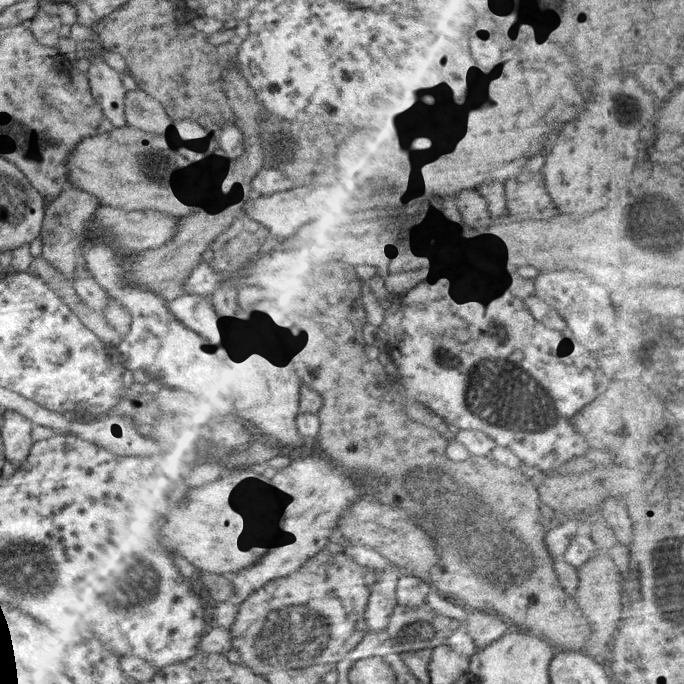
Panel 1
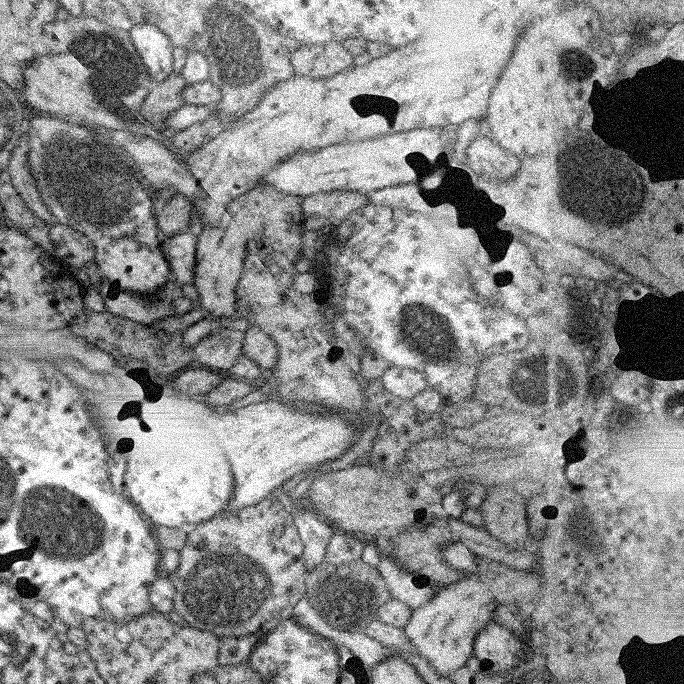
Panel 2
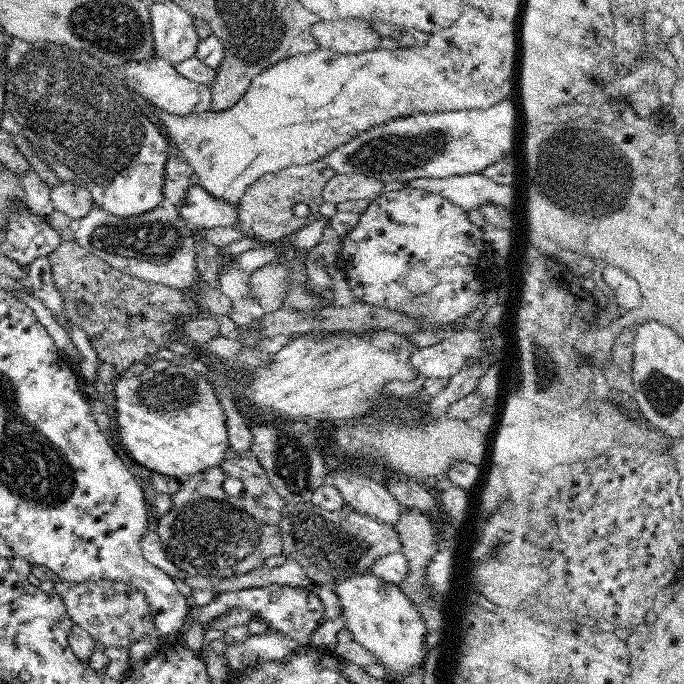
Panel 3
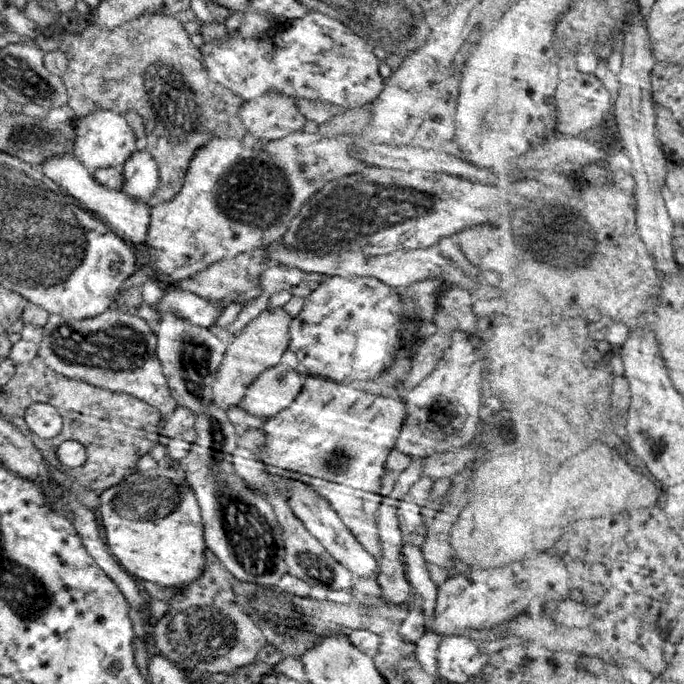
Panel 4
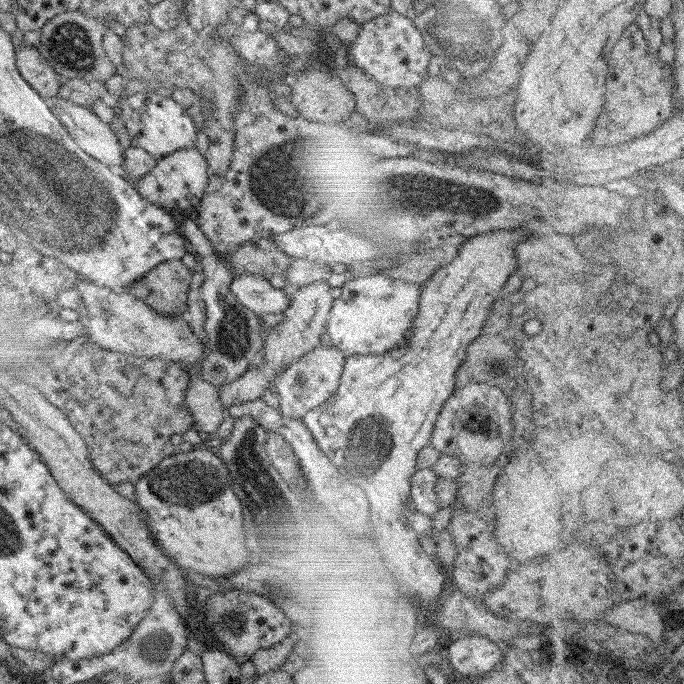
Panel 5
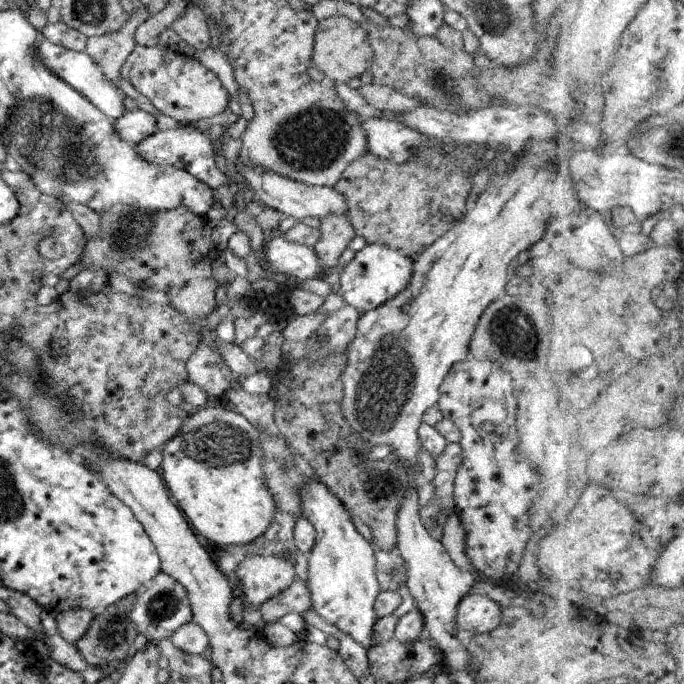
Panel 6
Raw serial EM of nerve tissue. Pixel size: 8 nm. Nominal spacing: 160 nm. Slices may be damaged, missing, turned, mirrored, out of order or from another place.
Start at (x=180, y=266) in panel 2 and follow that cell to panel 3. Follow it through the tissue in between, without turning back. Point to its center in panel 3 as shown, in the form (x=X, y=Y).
(x=201, y=211)

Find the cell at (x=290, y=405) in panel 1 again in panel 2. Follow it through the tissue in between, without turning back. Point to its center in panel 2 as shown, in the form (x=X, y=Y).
(x=446, y=77)

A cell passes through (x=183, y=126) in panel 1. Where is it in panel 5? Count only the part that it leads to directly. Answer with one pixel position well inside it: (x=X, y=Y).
(x=159, y=126)

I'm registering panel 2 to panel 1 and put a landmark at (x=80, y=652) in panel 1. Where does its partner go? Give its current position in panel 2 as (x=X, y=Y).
(x=6, y=589)

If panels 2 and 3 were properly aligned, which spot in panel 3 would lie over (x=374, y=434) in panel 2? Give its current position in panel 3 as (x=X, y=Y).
(x=364, y=385)

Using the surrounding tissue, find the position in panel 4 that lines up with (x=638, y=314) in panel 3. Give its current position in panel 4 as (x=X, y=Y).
(x=624, y=367)

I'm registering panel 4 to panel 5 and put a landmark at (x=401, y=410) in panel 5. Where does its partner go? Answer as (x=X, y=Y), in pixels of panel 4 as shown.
(x=368, y=416)

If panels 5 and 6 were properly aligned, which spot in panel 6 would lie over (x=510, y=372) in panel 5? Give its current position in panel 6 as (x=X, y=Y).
(x=521, y=337)

